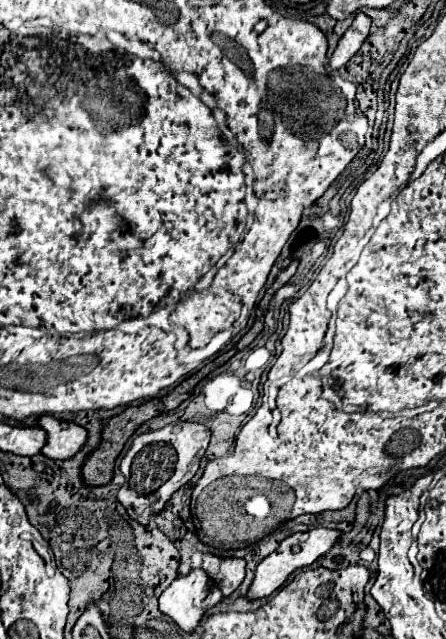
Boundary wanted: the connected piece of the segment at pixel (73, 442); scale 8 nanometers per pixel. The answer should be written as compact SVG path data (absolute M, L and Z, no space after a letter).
M44 416L40 418L40 428L44 428L48 434L48 442L42 454L52 460L70 460L88 442L88 432L74 422L64 422L52 416Z

